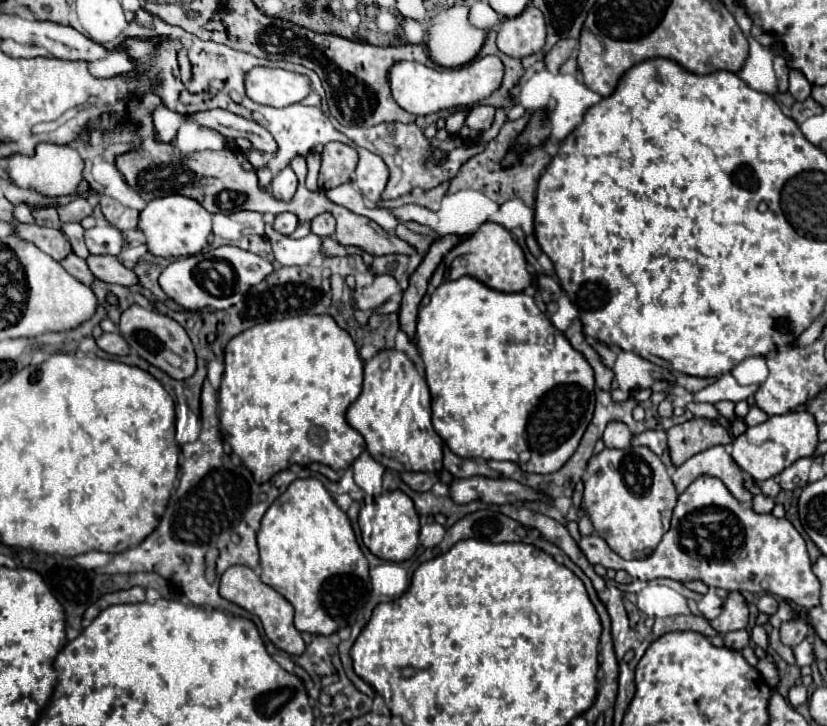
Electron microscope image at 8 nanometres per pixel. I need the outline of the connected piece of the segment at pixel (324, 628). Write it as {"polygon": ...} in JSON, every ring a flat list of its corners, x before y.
{"polygon":[[317,478,295,480,289,488,269,506,257,532,261,554,261,580,277,590,295,608,295,628,299,632,329,636,355,620,355,610,369,596,369,564,363,556,347,514,335,504,331,494]]}

